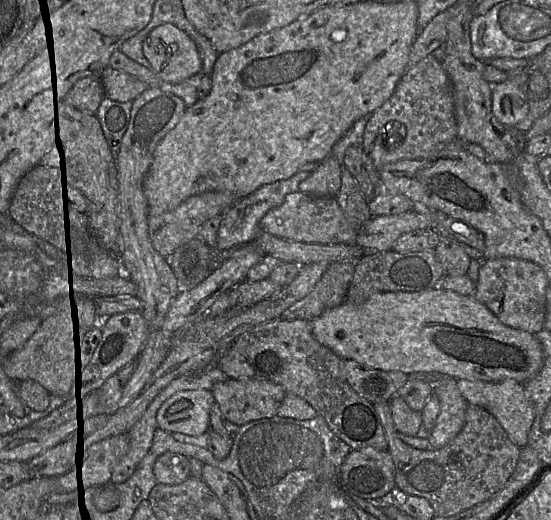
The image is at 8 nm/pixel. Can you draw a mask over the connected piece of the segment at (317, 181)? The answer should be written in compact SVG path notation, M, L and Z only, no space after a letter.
M330 155L311 175L302 181L299 190L318 197L335 197L341 187L342 162Z

